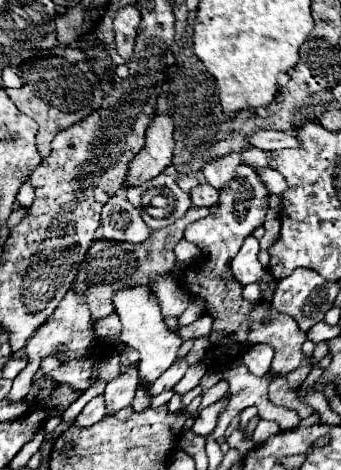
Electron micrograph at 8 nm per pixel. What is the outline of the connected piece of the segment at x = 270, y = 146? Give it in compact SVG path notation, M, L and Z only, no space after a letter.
M258 130L248 138L248 142L262 150L284 150L284 148L300 146L296 136L290 136L286 132L276 132L276 130Z

